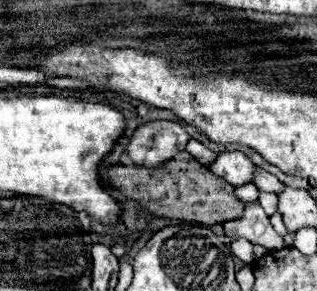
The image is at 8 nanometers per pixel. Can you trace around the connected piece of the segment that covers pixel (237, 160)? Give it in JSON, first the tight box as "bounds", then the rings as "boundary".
{"bounds":[209,151,255,187],"boundary":[[[239,151],[219,153],[219,157],[215,159],[215,163],[209,169],[211,169],[211,173],[223,177],[233,187],[241,187],[241,185],[251,183],[253,175],[255,175],[253,161]]]}

